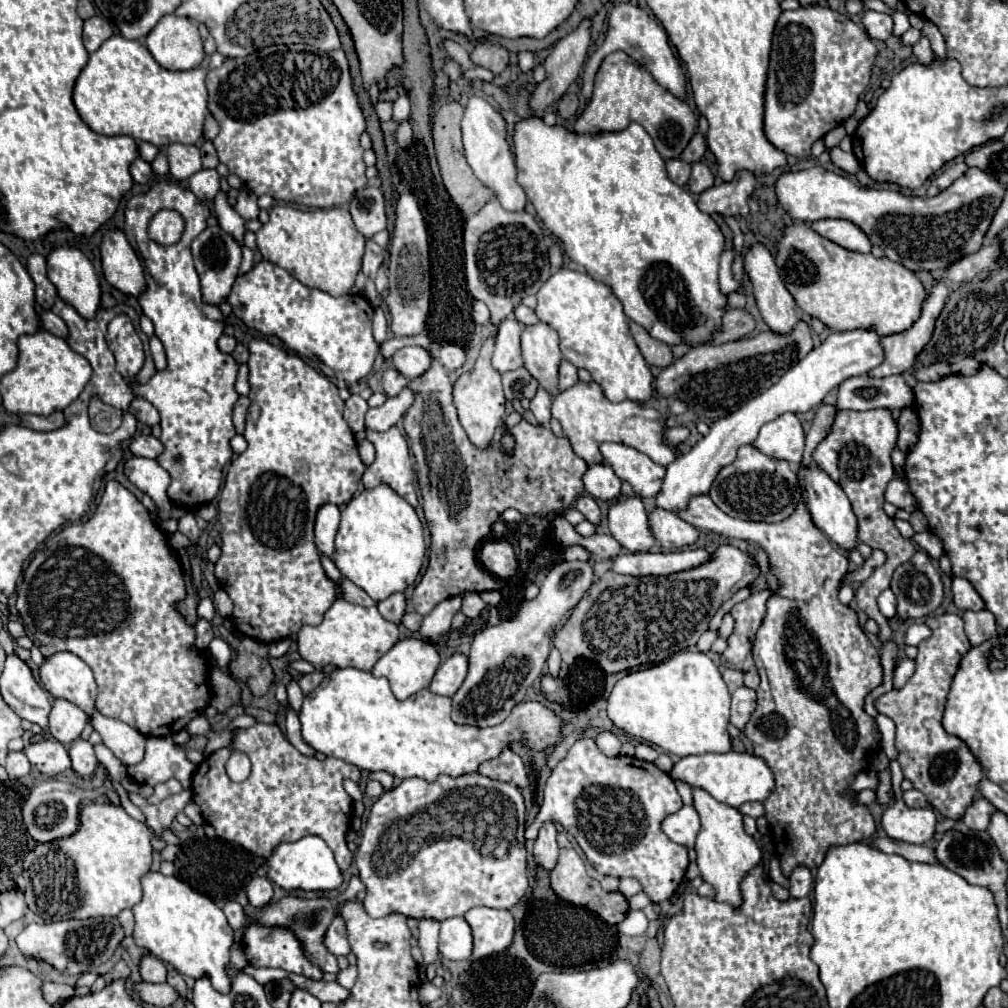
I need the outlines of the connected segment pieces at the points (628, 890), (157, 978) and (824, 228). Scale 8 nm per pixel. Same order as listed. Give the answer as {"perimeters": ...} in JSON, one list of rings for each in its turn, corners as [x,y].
{"perimeters":[[[[621,879],[621,883],[619,883],[619,893],[623,893],[625,897],[633,897],[633,895],[637,895],[639,891],[641,891],[639,881],[635,881],[635,879]]],[[[143,957],[141,959],[141,977],[145,979],[147,983],[165,983],[167,981],[167,967],[163,961],[155,959],[155,957]]],[[[821,219],[821,221],[811,223],[811,229],[817,231],[821,237],[841,245],[843,249],[857,251],[857,253],[869,253],[871,251],[871,243],[869,243],[867,235],[851,221]]]]}

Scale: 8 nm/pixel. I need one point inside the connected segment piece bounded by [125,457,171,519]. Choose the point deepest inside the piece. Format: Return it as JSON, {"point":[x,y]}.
{"point":[149,476]}

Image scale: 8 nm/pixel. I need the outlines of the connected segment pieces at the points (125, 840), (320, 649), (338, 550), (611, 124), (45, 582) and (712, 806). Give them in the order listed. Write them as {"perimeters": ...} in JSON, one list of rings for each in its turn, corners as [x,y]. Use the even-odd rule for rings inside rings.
{"perimeters":[[[[91,803],[79,813],[79,829],[65,839],[51,843],[39,843],[23,861],[27,875],[25,903],[27,907],[45,921],[61,919],[89,919],[89,917],[115,917],[123,909],[131,909],[141,901],[141,875],[151,867],[151,833],[145,823],[135,821],[125,813],[123,807],[111,803]]],[[[335,599],[319,625],[303,625],[297,633],[297,645],[301,657],[317,667],[315,673],[303,675],[299,679],[303,693],[305,695],[311,693],[319,685],[319,681],[323,679],[323,673],[319,669],[329,663],[337,667],[355,667],[355,669],[371,671],[377,659],[383,657],[397,643],[397,639],[399,639],[397,623],[383,619],[375,605],[361,607],[361,605],[347,603],[345,599]]],[[[389,485],[365,489],[341,511],[341,525],[335,537],[333,563],[343,577],[361,587],[375,603],[397,591],[405,591],[419,575],[425,559],[423,525],[415,509]]],[[[617,51],[605,57],[605,61],[601,63],[595,77],[593,97],[581,113],[581,117],[577,119],[575,133],[623,131],[631,121],[643,125],[643,129],[653,137],[655,147],[665,161],[677,159],[681,155],[697,127],[697,117],[685,101],[673,97],[663,87],[659,87],[653,81],[653,77],[641,65],[637,65],[627,53]]],[[[107,481],[105,485],[105,493],[101,497],[101,503],[97,507],[97,511],[89,517],[89,521],[85,521],[83,525],[67,525],[63,527],[57,535],[49,537],[45,541],[45,545],[35,553],[35,557],[31,559],[29,567],[23,573],[23,581],[17,589],[17,611],[23,619],[27,637],[41,649],[41,653],[45,657],[57,653],[57,651],[71,651],[77,657],[81,657],[93,671],[95,681],[97,681],[97,711],[105,717],[115,717],[121,719],[123,723],[127,723],[129,727],[137,729],[139,733],[143,733],[145,737],[169,737],[179,733],[181,729],[185,729],[189,725],[191,719],[195,719],[197,715],[203,713],[203,709],[209,705],[211,701],[211,693],[209,693],[209,661],[205,661],[203,651],[193,649],[195,643],[195,627],[191,627],[185,617],[175,609],[175,603],[185,599],[185,579],[183,579],[183,569],[179,563],[179,557],[175,555],[173,547],[169,545],[167,535],[159,529],[157,523],[153,523],[149,511],[143,507],[143,503],[131,493],[127,491],[121,483],[117,481]]],[[[693,789],[693,807],[701,817],[701,831],[697,835],[697,865],[701,871],[703,881],[707,881],[709,885],[713,885],[715,901],[721,903],[729,903],[735,909],[741,907],[741,881],[743,877],[759,865],[761,861],[761,849],[757,847],[757,843],[753,841],[753,837],[749,837],[743,829],[743,815],[725,803],[715,801],[707,791],[703,789]]]]}

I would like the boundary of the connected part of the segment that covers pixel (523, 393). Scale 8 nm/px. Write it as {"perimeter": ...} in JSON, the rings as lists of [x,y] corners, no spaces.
{"perimeter":[[[525,367],[503,373],[503,391],[507,401],[523,399],[523,397],[529,399],[531,395],[535,395],[537,387],[539,387],[537,381],[531,377],[531,373],[527,373]]]}

